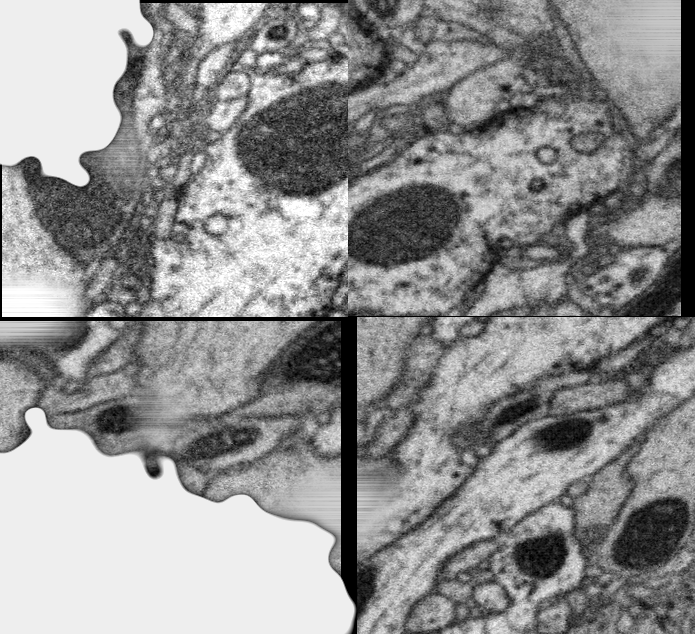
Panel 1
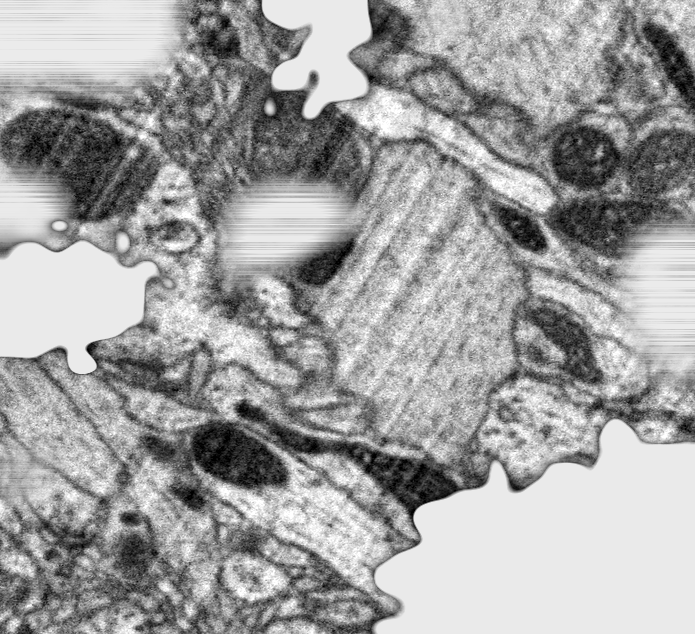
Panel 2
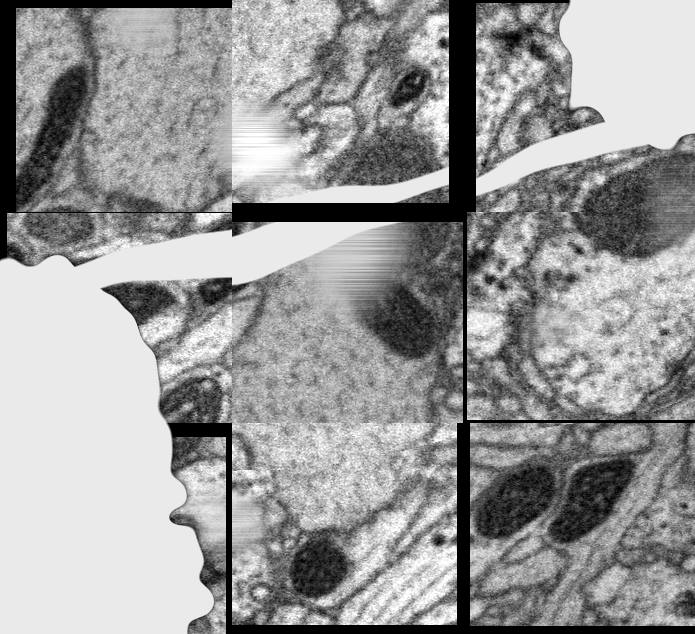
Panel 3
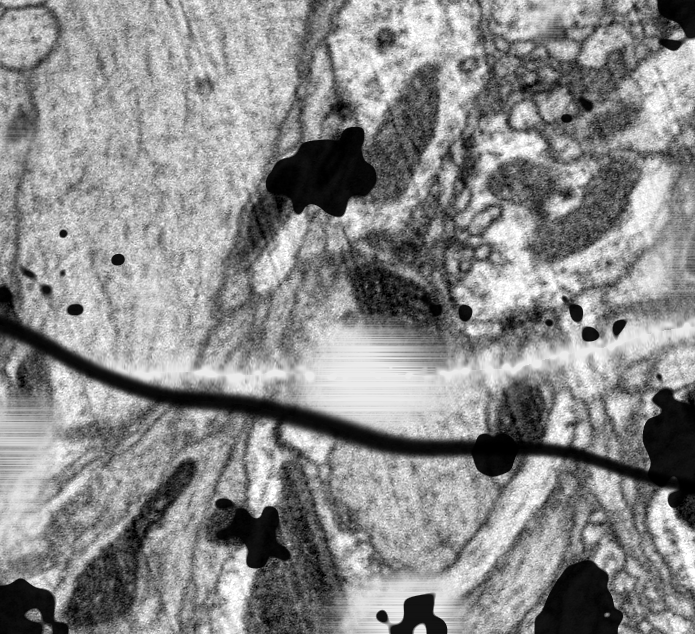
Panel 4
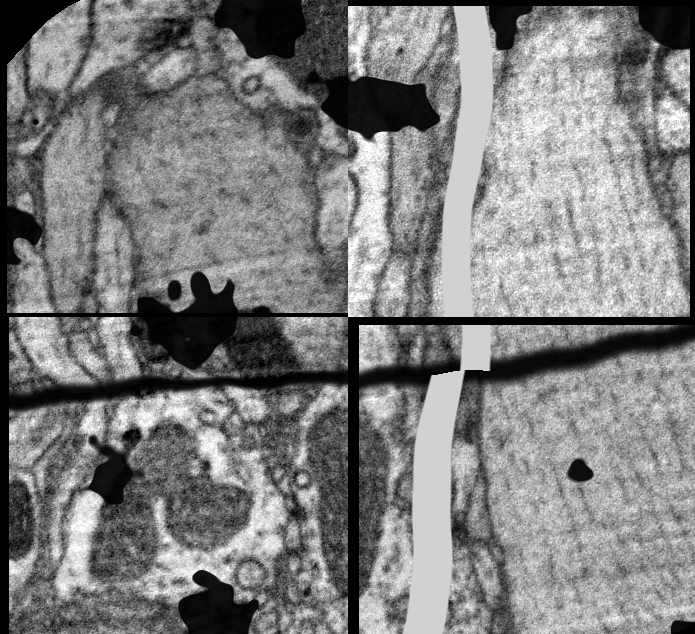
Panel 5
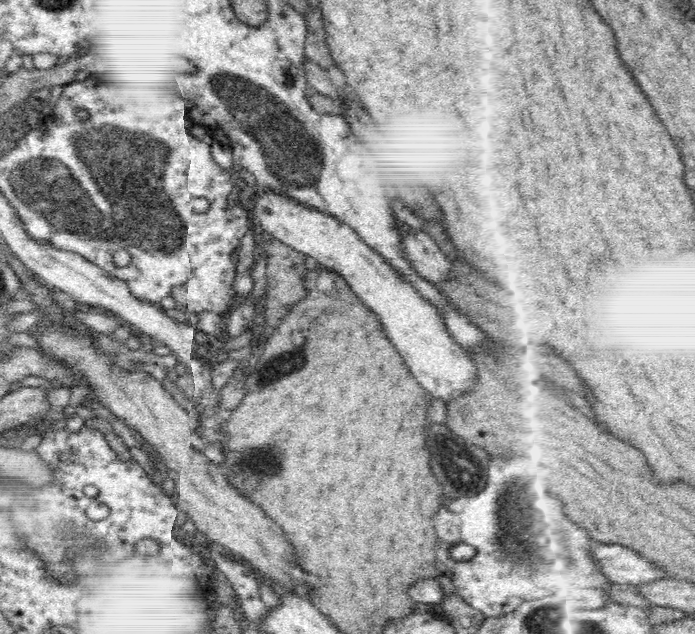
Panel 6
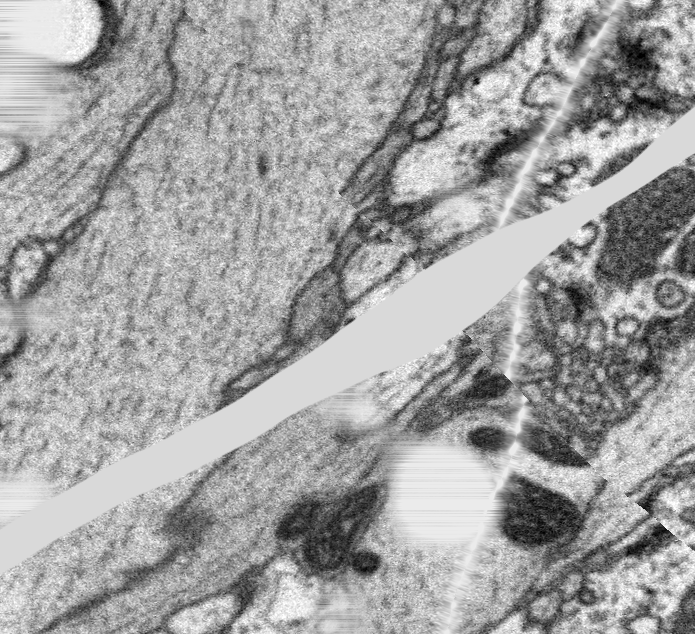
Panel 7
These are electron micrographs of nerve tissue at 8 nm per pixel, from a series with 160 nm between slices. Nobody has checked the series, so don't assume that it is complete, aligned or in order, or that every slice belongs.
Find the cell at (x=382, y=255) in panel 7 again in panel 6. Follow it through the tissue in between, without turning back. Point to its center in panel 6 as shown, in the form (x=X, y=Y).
(x=422, y=256)

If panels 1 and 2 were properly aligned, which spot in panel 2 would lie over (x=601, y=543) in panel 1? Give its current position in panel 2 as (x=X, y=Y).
(x=187, y=560)

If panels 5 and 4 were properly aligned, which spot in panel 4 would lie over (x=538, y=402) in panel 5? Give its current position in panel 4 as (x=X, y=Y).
(x=217, y=166)

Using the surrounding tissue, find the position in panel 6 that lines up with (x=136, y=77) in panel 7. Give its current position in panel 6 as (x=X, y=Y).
(x=630, y=42)

